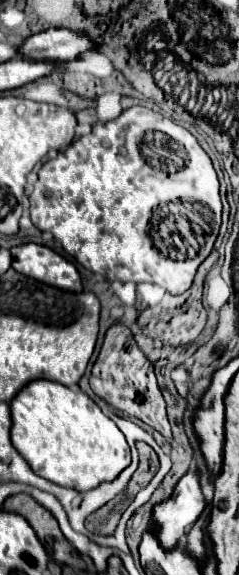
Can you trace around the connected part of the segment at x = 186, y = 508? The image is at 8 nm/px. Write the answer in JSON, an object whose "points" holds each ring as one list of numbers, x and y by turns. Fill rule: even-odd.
{"points":[[191,471,177,483,171,497,157,503,151,511,151,523,157,525,157,541,161,547,167,551,179,547,185,527,193,525,203,509,205,497,201,493,199,475]]}

